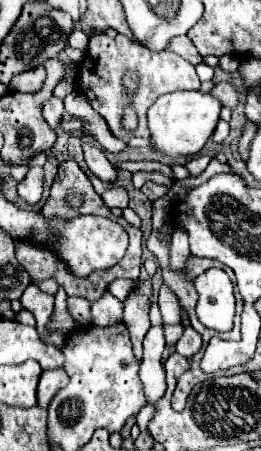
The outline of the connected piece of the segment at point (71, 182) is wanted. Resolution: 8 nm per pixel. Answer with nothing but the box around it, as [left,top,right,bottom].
[43,160,115,219]

